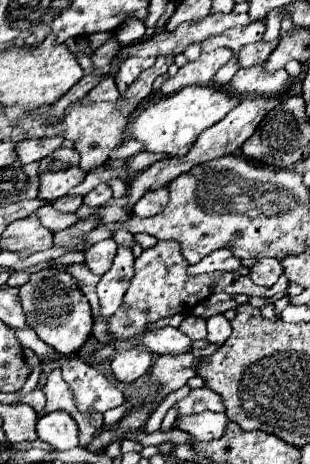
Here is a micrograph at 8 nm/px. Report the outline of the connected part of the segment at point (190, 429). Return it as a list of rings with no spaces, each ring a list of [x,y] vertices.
[[[203,411],[191,417],[179,417],[179,429],[187,431],[197,441],[211,441],[225,435],[229,427],[229,417],[225,413]]]

